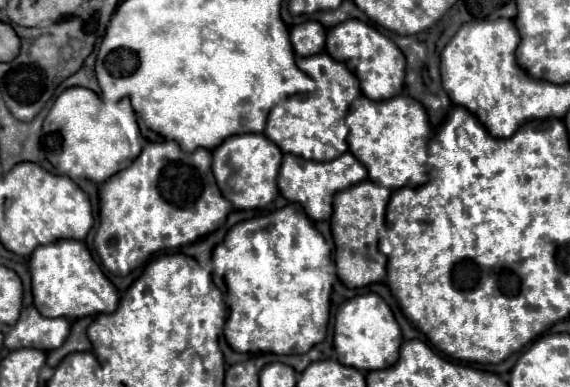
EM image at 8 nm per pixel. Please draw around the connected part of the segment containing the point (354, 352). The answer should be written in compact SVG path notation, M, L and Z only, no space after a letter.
M376 293L358 295L338 309L334 323L334 351L336 359L342 361L342 365L350 365L360 371L386 369L394 365L394 361L398 361L400 345L402 345L400 327L390 307L384 303L380 295Z

